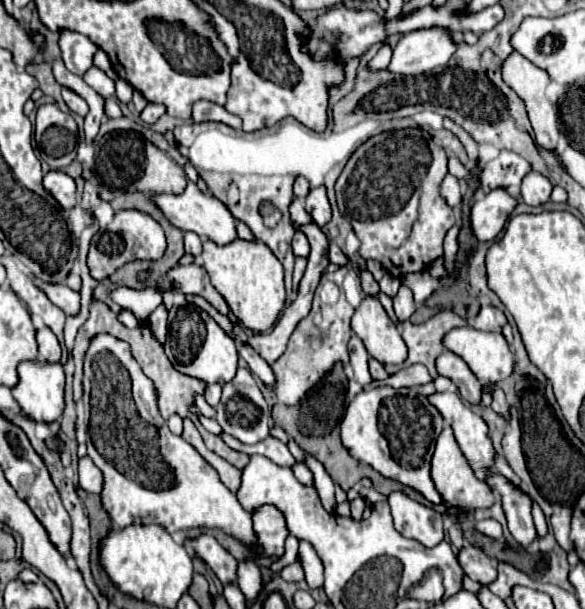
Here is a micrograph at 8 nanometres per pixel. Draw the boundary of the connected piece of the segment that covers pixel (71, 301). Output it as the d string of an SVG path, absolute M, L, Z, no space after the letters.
M33 276L33 280L35 280L37 288L39 288L53 304L57 304L65 314L77 314L77 310L79 310L79 294L77 294L75 290L71 290L71 288L65 286L65 284L43 282L43 280L39 280L39 278L35 278L35 276Z

